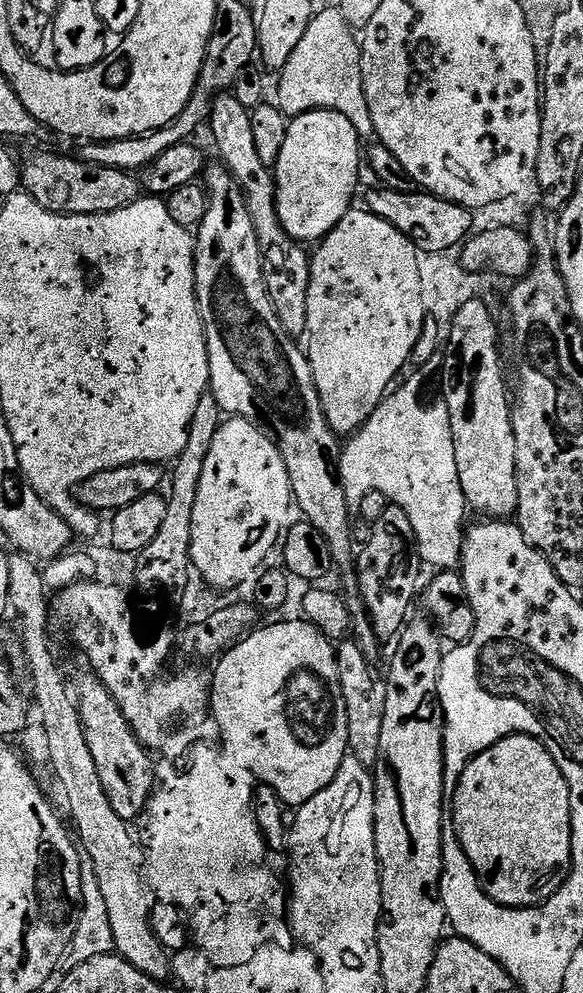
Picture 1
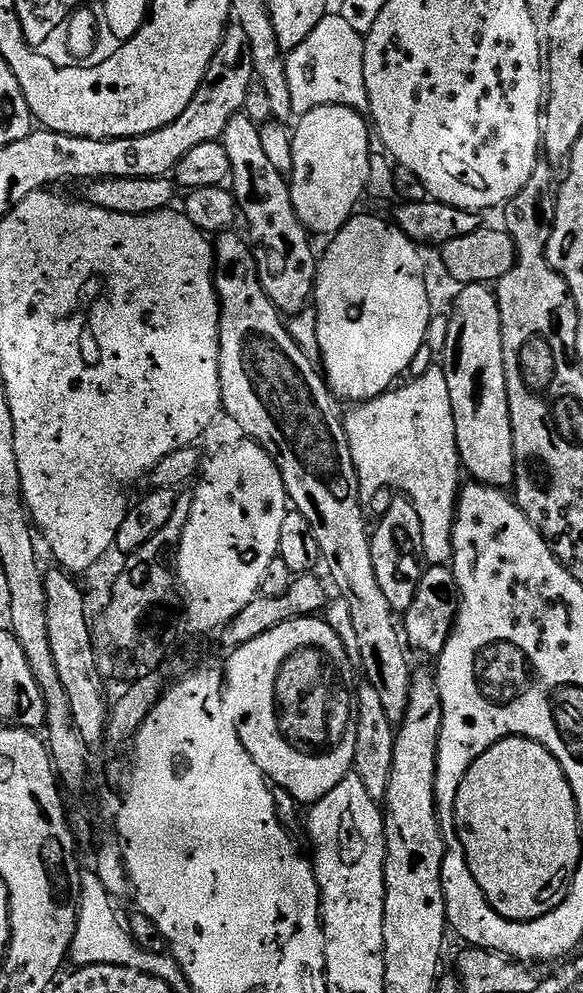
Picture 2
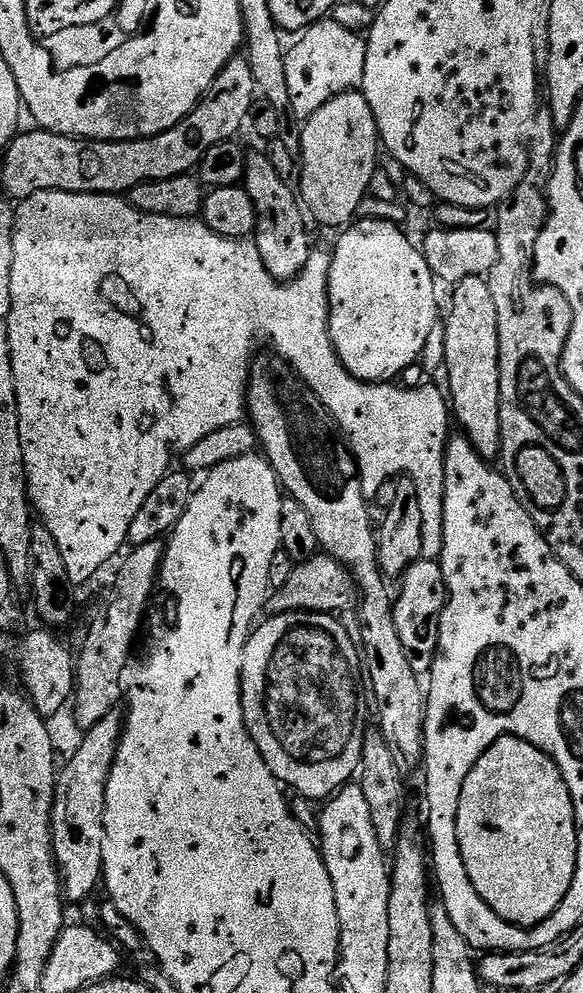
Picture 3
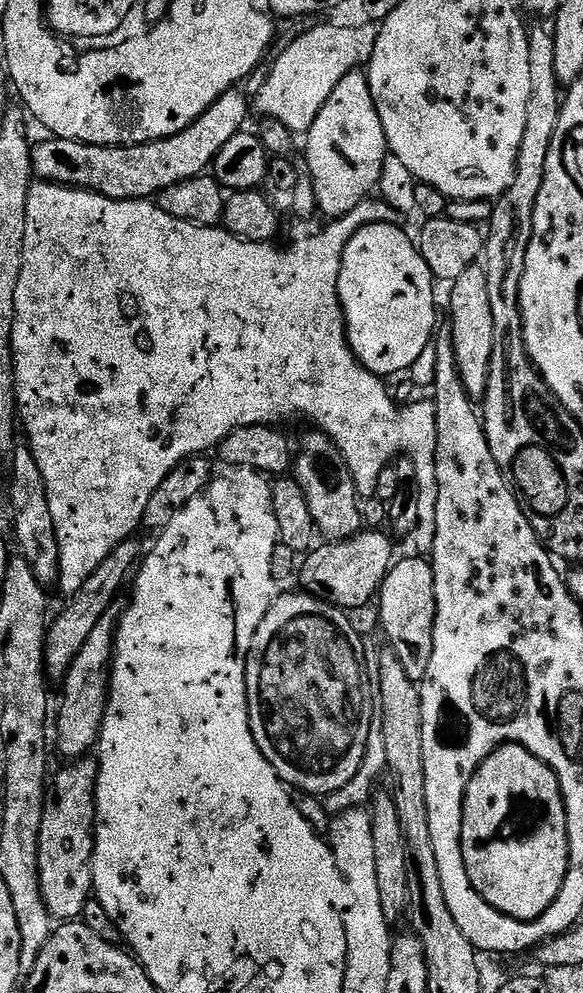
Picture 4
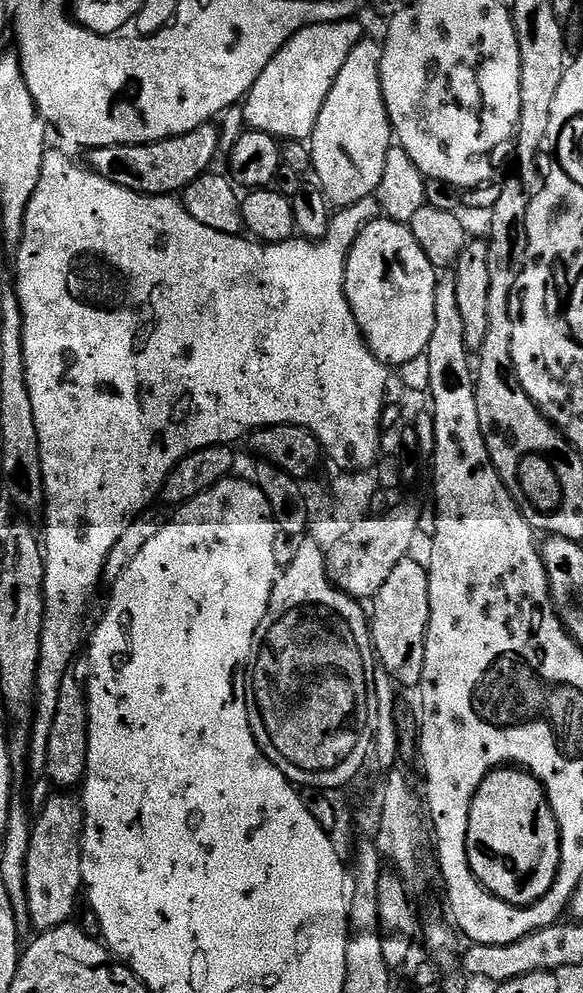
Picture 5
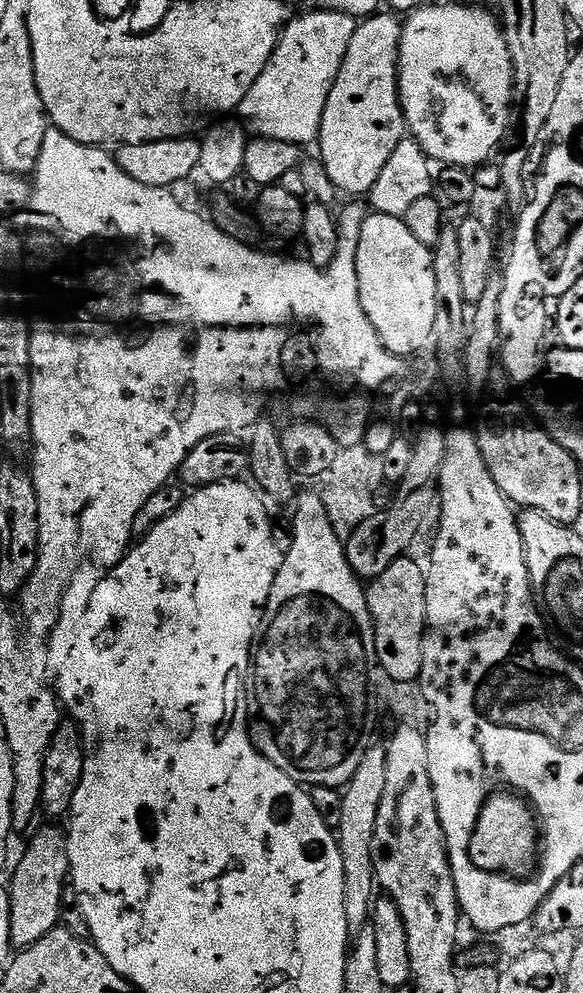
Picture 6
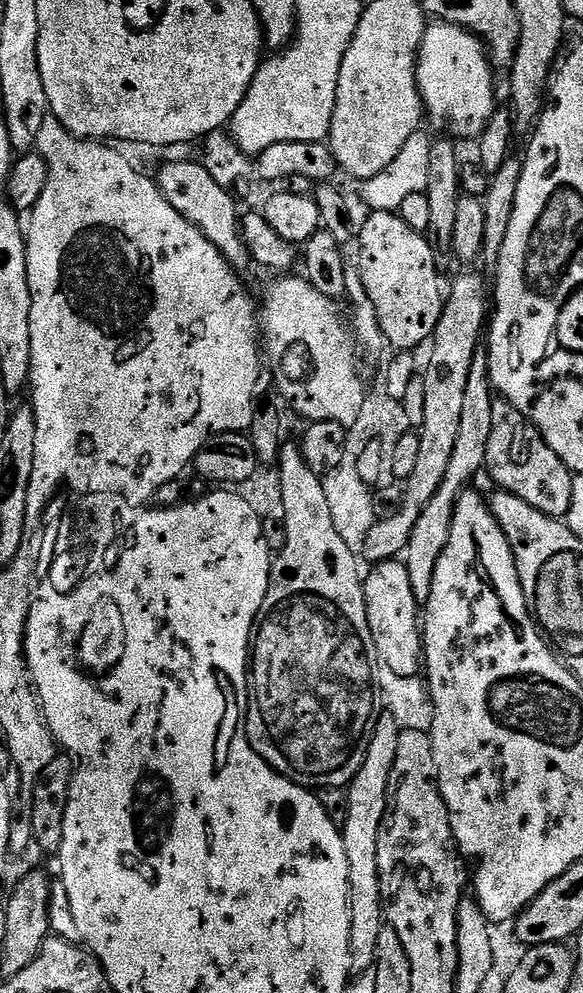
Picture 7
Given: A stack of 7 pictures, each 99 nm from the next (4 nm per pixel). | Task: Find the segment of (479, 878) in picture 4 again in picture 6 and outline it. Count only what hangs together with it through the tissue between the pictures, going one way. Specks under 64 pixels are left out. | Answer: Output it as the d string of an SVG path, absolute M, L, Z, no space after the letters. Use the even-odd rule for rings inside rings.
M494 794L484 804L482 814L470 838L470 858L484 872L496 872L526 880L538 863L538 821L529 805L519 795Z

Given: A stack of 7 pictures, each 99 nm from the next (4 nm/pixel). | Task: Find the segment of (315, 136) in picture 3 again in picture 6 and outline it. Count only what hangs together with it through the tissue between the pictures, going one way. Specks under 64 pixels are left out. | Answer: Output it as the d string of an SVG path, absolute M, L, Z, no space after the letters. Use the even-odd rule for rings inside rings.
M396 14L384 15L370 16L357 23L354 38L350 38L350 50L346 50L346 58L342 62L342 70L338 70L338 78L330 90L330 98L326 98L326 110L322 114L320 123L318 157L323 162L334 186L341 193L349 192L352 198L360 198L371 192L374 182L378 182L378 174L382 174L386 162L390 162L390 154L394 154L394 146L398 146L398 142L406 139L404 106L400 103L402 20Z

